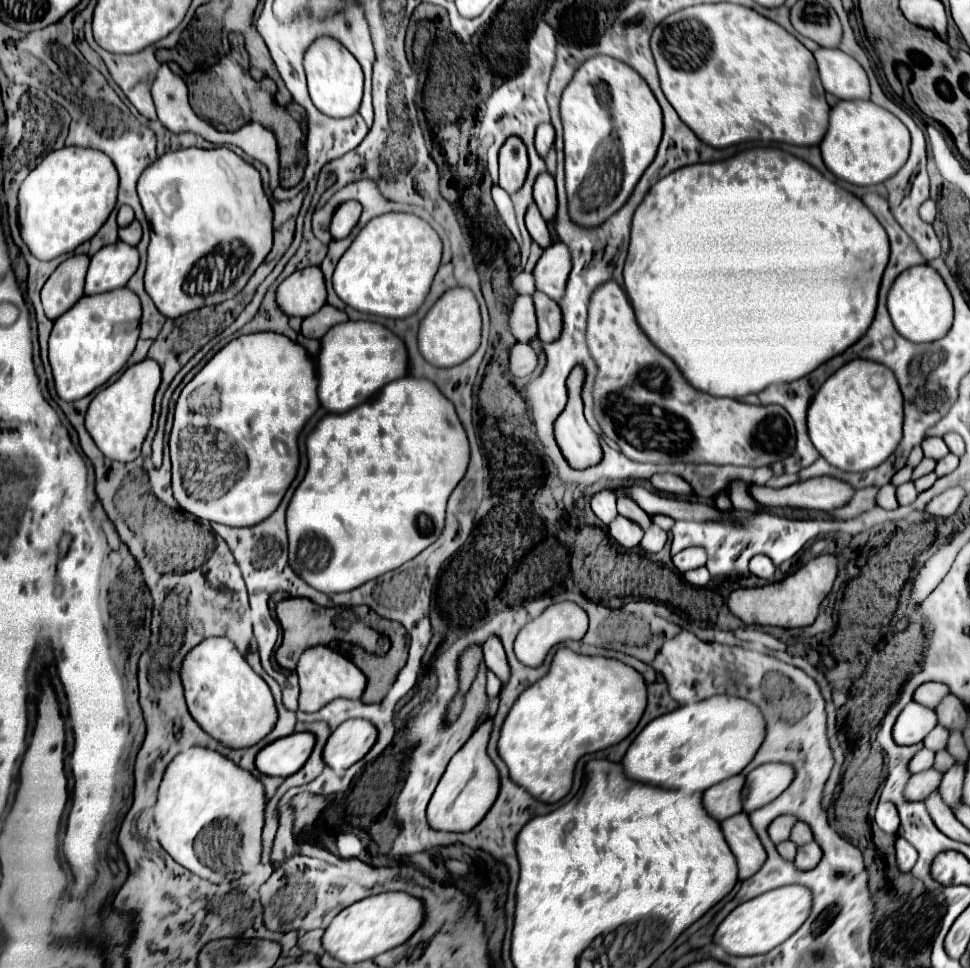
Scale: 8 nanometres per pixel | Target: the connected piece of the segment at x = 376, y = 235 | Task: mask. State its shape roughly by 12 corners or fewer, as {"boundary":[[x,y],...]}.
{"boundary":[[420,217],[366,223],[334,271],[352,309],[402,319],[442,257]]}

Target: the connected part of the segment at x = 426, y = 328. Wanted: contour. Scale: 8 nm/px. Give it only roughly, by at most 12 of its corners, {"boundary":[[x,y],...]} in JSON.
{"boundary":[[448,289],[418,329],[420,355],[454,367],[480,345],[480,309]]}

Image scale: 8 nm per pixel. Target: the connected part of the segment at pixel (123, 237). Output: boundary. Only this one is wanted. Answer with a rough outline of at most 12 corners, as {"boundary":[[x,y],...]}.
{"boundary":[[132,221],[118,231],[120,241],[136,245],[142,237],[140,223]]}

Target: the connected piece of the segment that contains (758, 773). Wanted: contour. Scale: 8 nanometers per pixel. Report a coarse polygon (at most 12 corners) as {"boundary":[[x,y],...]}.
{"boundary":[[784,763],[748,773],[742,807],[750,815],[774,801],[794,779]]}

